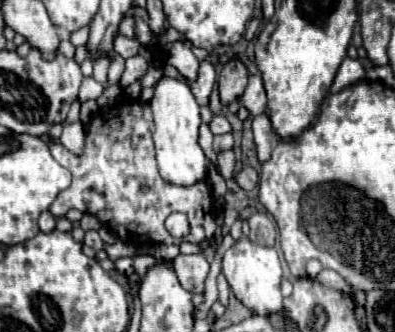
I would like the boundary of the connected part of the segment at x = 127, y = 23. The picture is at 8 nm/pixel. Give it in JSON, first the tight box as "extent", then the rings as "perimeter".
{"extent":[118,16,136,38],"perimeter":[[[124,16],[120,26],[118,26],[118,32],[128,36],[128,38],[136,38],[136,26],[134,26],[134,16]]]}

